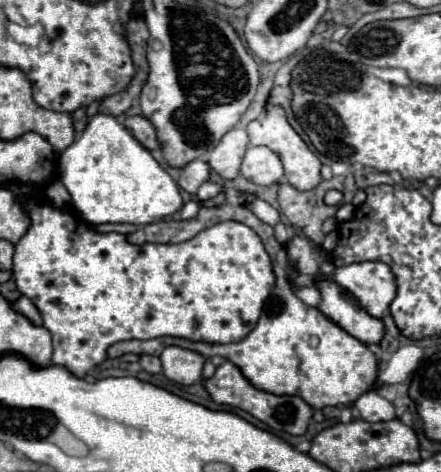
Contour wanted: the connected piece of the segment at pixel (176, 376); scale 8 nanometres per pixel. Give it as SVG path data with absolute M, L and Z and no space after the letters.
M166 347L160 355L162 361L162 373L180 385L194 385L200 381L204 357L196 351L182 349L182 347Z

